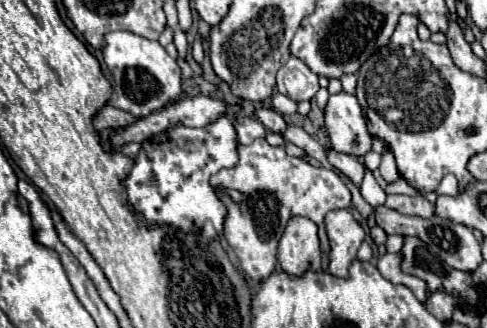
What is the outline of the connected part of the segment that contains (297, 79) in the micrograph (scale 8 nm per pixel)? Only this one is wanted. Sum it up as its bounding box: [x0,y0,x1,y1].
[278,56,318,102]

